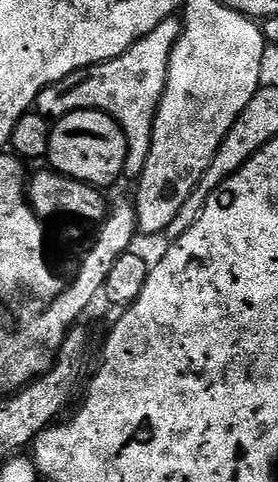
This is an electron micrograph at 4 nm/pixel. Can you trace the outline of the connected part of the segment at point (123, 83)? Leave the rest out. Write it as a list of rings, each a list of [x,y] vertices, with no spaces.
[[[180,18],[164,19],[162,23],[155,25],[155,29],[151,29],[151,33],[135,41],[135,45],[131,45],[131,49],[127,49],[119,57],[73,71],[63,77],[63,81],[47,85],[47,89],[37,94],[36,114],[43,115],[50,121],[61,119],[73,111],[102,111],[105,115],[112,115],[127,137],[125,175],[140,175],[147,161],[159,101],[167,85],[169,58],[179,36]]]

